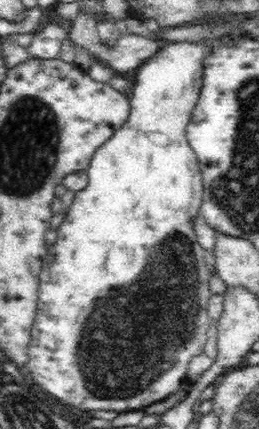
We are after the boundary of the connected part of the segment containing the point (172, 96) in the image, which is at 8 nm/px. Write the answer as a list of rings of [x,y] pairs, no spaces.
[[[215,36],[209,40],[197,40],[197,42],[167,42],[163,41],[160,49],[154,56],[140,64],[135,74],[135,84],[131,90],[131,98],[128,98],[130,109],[123,126],[116,130],[111,138],[108,138],[92,154],[90,165],[86,171],[88,184],[84,190],[76,192],[74,200],[69,206],[64,221],[57,228],[58,237],[48,248],[48,255],[40,272],[38,316],[35,318],[30,330],[28,342],[28,361],[25,364],[25,372],[28,378],[32,378],[42,392],[47,392],[67,405],[74,406],[81,411],[115,411],[117,413],[129,411],[141,411],[146,406],[165,400],[167,396],[177,390],[181,390],[187,383],[187,365],[190,360],[203,353],[203,347],[207,344],[206,338],[197,338],[199,330],[209,330],[213,320],[208,313],[207,306],[212,295],[209,290],[210,273],[205,265],[205,249],[196,241],[192,220],[199,213],[203,198],[203,174],[199,170],[199,159],[187,140],[187,125],[191,122],[191,116],[203,90],[205,80],[205,60],[219,51],[225,38]]]

